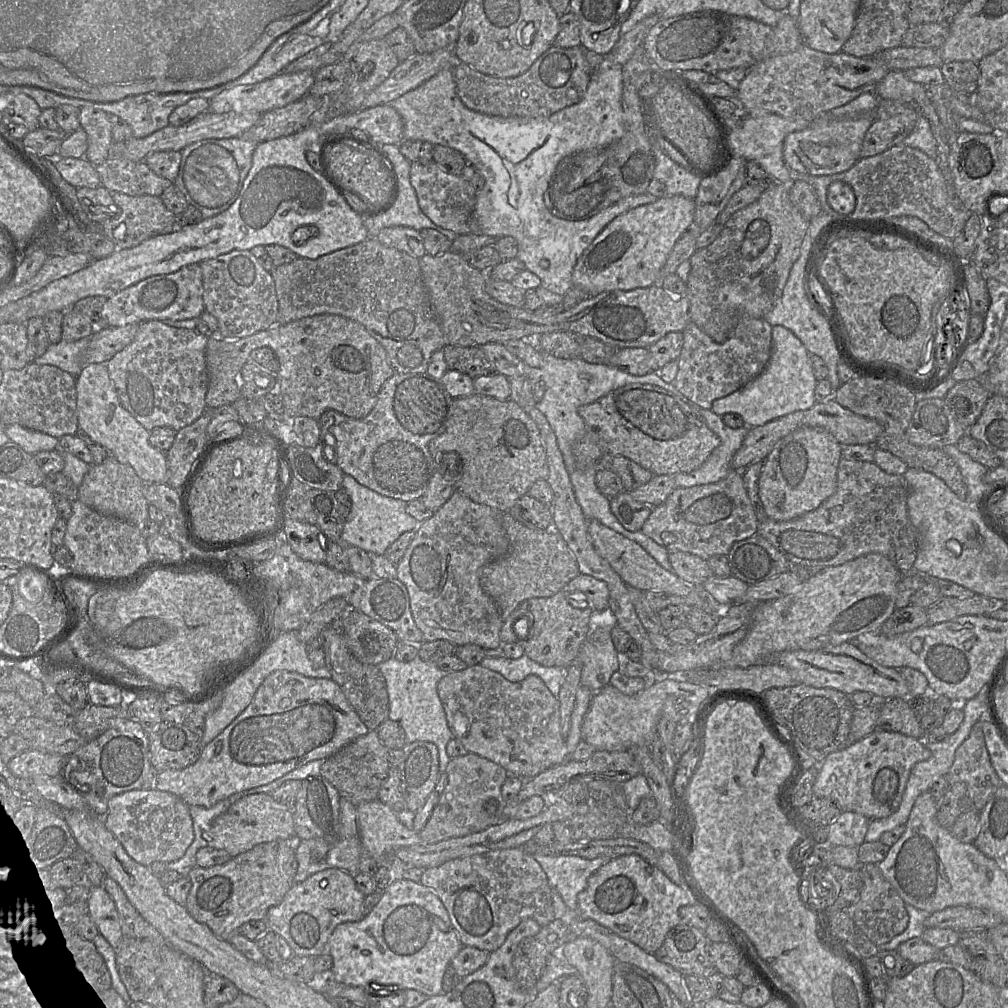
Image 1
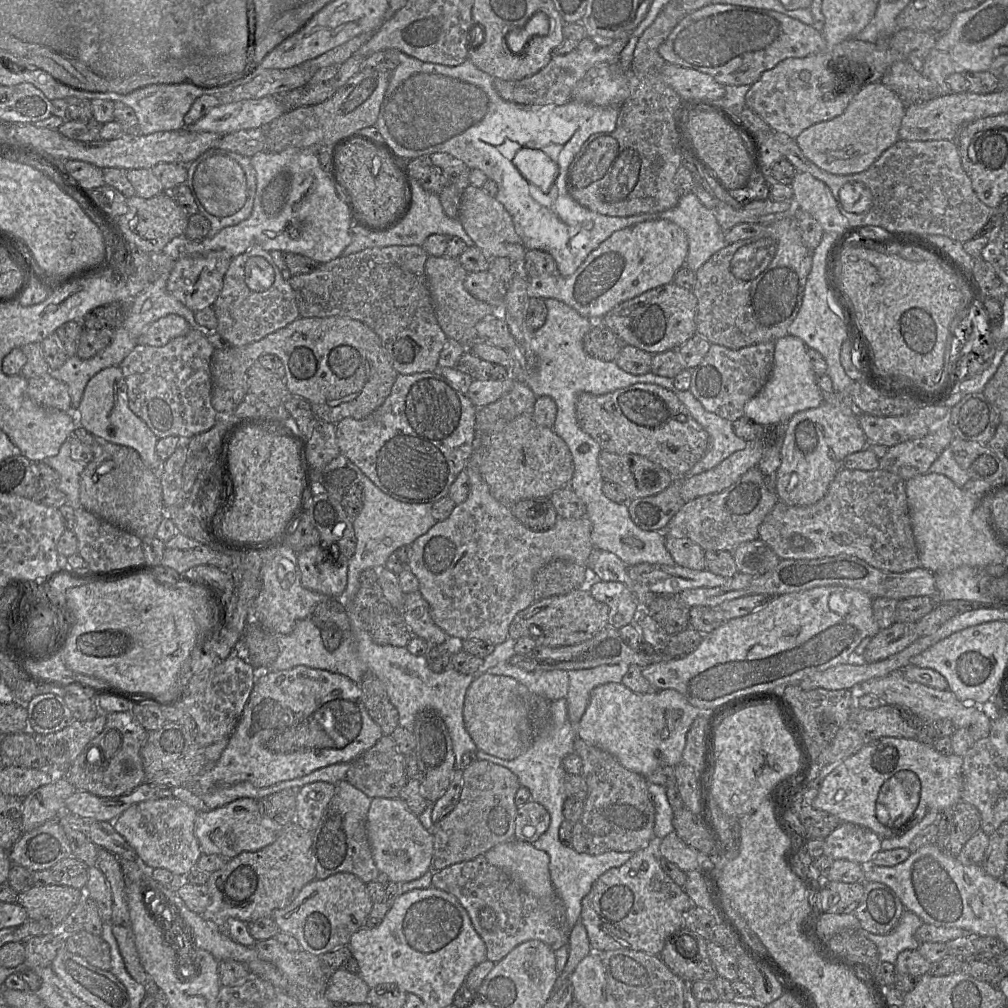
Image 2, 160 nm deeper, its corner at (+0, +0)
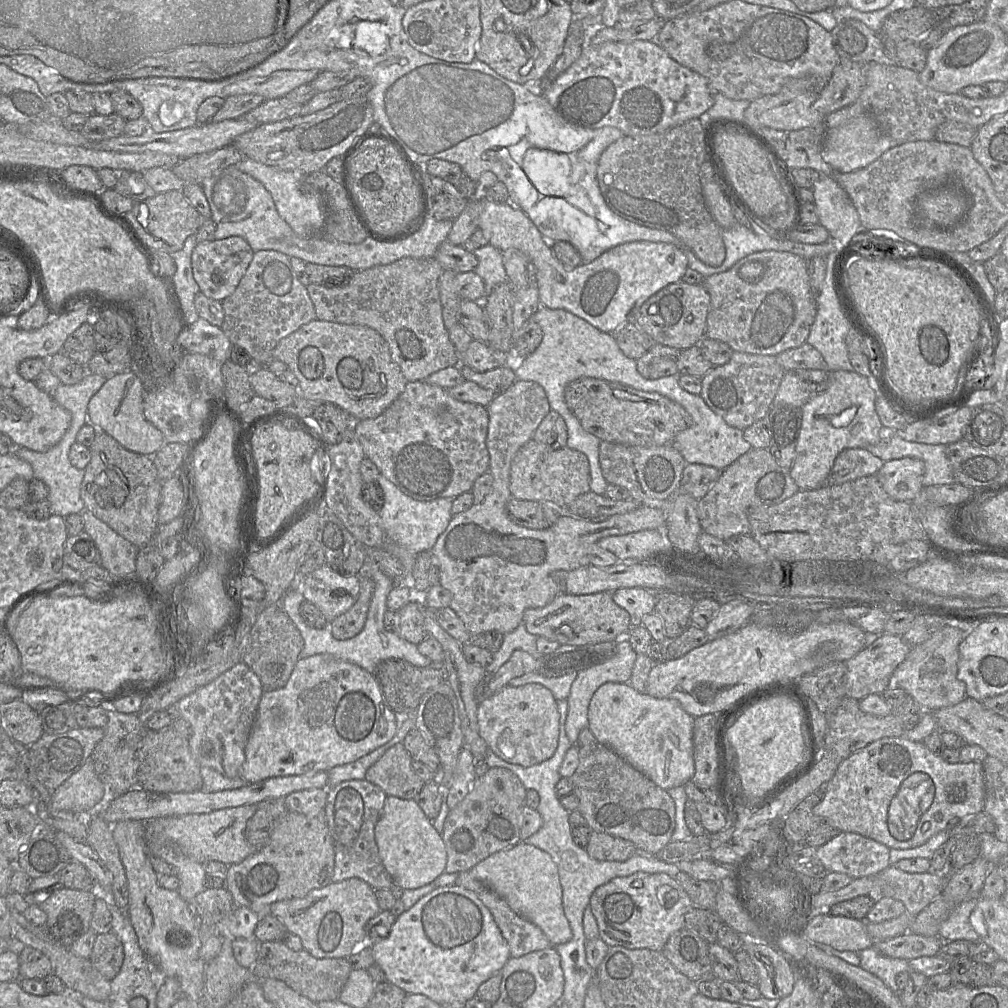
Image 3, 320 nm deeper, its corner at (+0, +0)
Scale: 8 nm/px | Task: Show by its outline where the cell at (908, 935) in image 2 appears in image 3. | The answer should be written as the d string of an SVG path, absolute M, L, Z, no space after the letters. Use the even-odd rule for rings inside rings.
M872 946L865 948L858 954L859 966L862 969L880 978L893 992L900 993L895 979L899 973L908 972L908 960L884 956Z

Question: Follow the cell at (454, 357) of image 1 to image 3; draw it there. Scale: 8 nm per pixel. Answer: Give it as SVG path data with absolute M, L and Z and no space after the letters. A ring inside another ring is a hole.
M460 364L460 370L465 380L472 381L496 394L507 390L517 381L513 368L513 364L507 364L489 371L479 372Z

